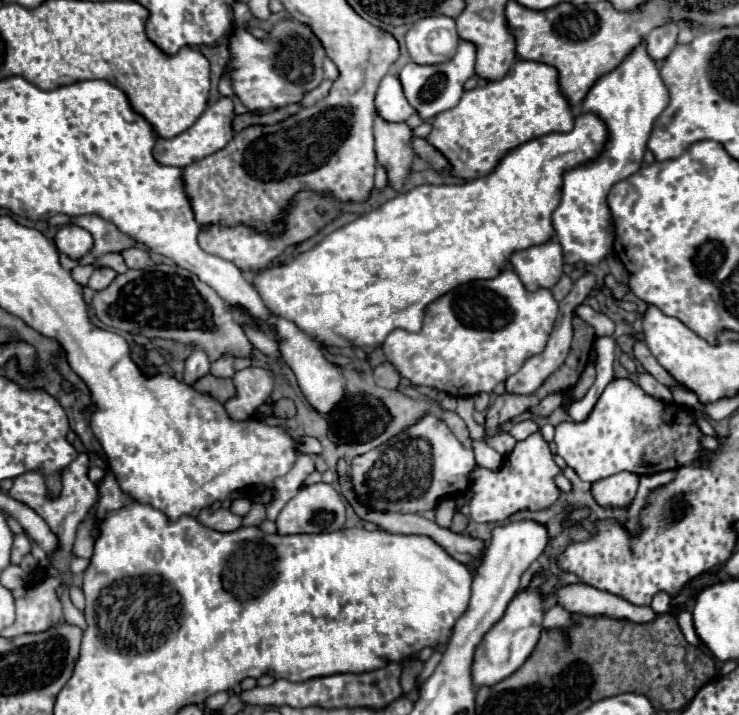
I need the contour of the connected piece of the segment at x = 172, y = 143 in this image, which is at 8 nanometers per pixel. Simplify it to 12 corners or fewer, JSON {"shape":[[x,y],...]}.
{"shape":[[231,98],[185,132],[157,138],[153,158],[185,168],[233,138]]}

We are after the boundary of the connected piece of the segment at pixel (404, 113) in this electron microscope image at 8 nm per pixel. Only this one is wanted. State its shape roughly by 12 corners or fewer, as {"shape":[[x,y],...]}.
{"shape":[[387,74],[375,96],[375,112],[385,122],[405,122],[407,104],[395,74]]}

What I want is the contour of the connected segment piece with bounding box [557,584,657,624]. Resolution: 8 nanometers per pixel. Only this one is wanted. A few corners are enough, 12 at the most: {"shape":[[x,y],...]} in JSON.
{"shape":[[587,584],[559,590],[573,614],[651,622],[651,606],[635,606]]}

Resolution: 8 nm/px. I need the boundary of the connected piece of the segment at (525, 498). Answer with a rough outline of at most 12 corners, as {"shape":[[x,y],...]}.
{"shape":[[541,432],[471,470],[471,518],[547,510],[561,490]]}

